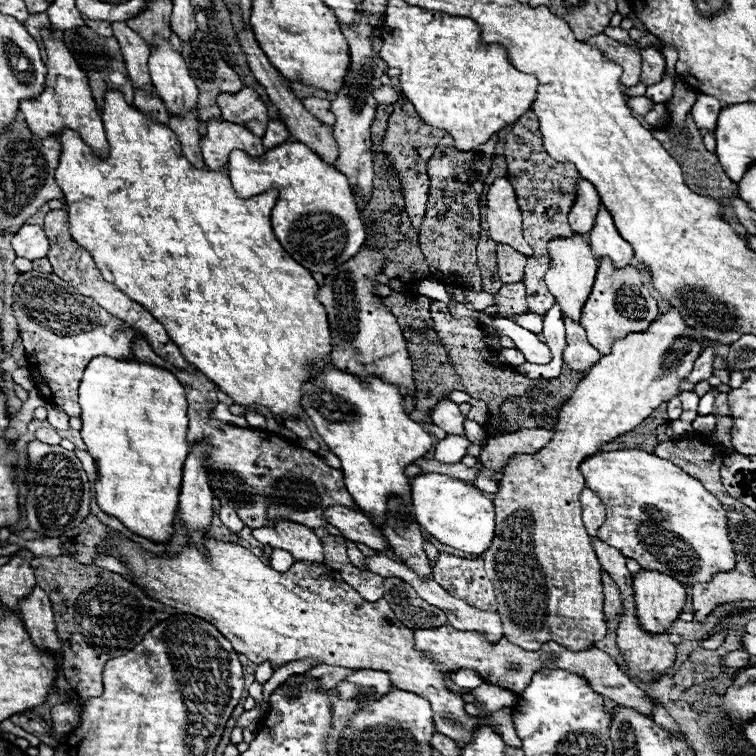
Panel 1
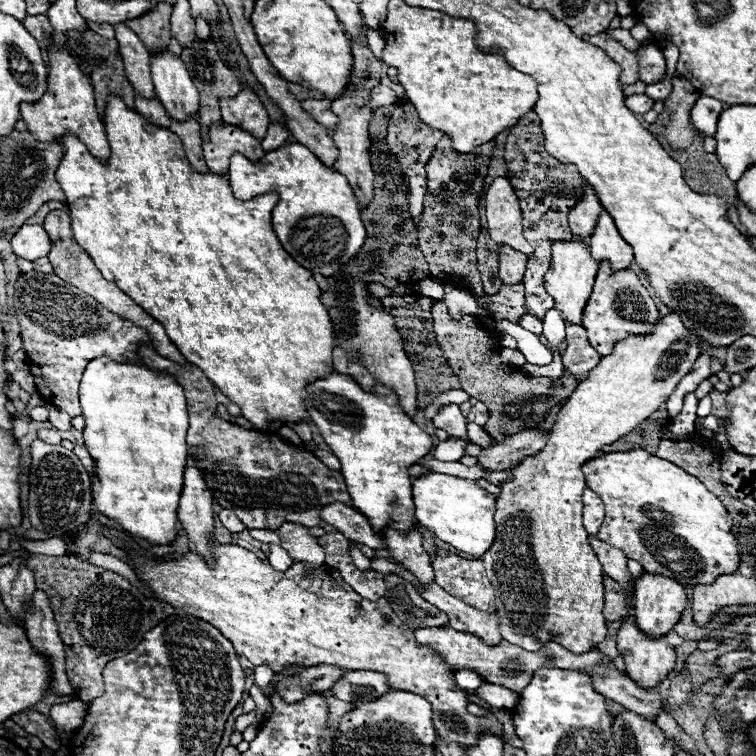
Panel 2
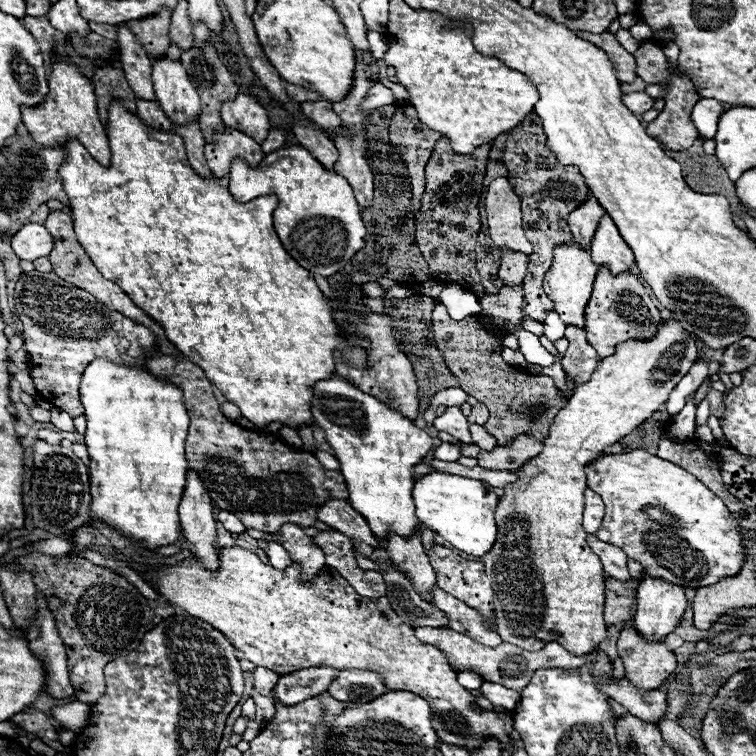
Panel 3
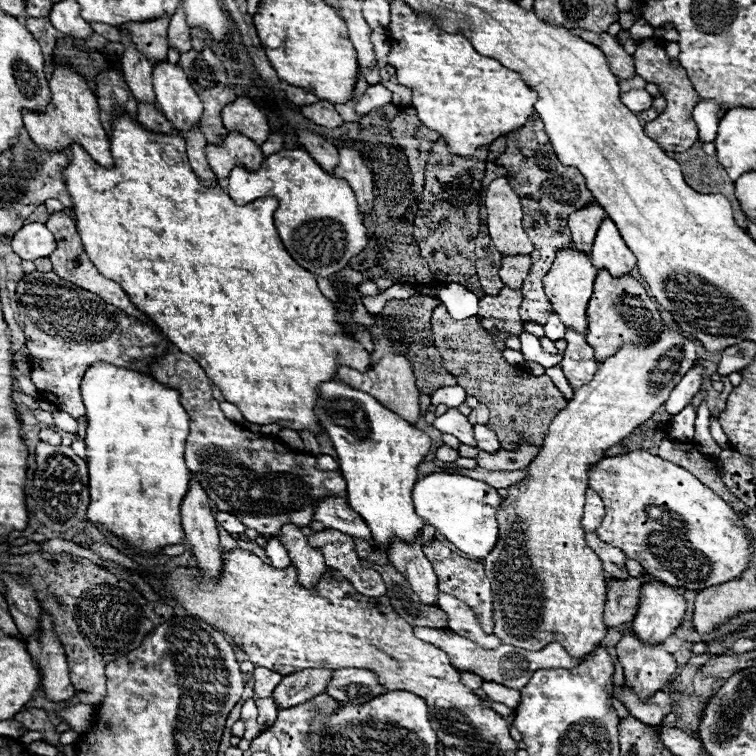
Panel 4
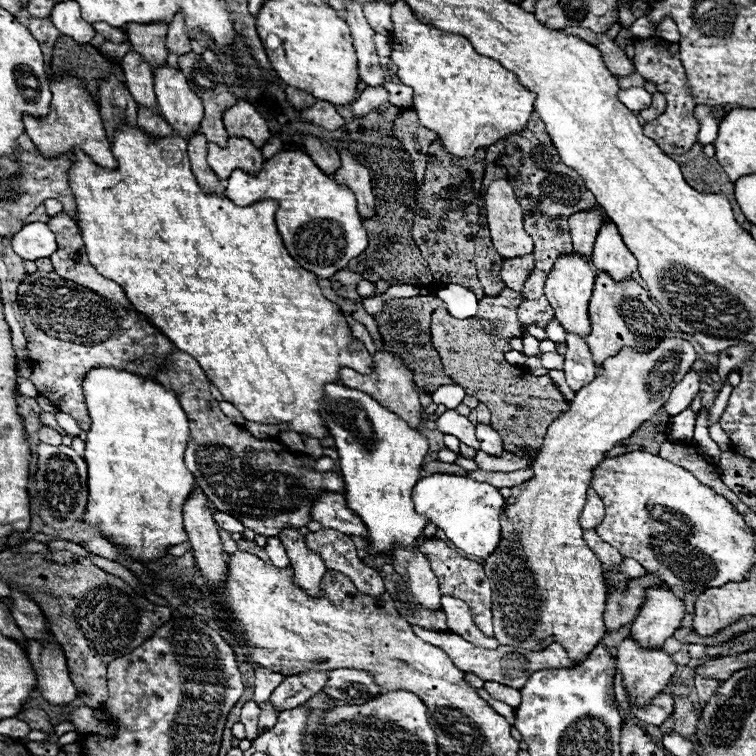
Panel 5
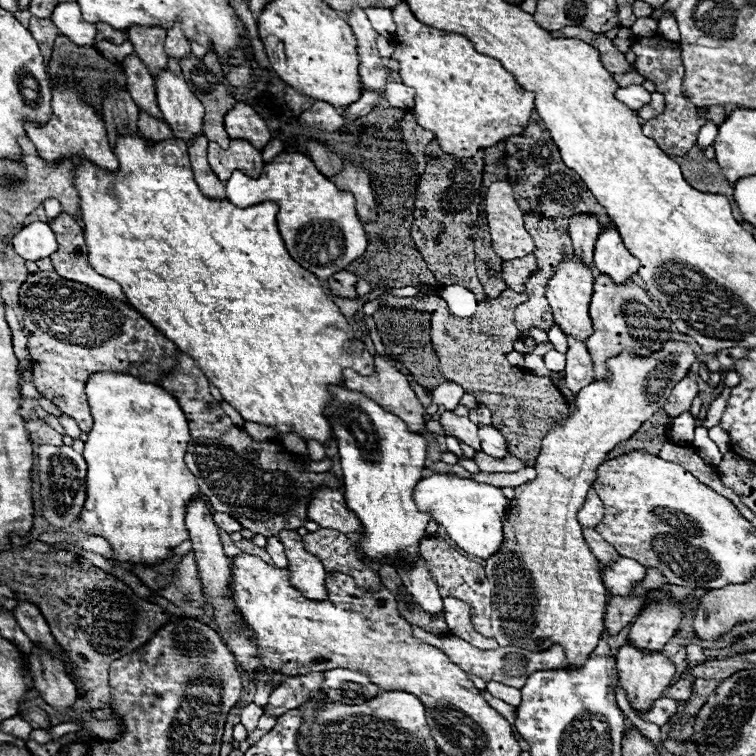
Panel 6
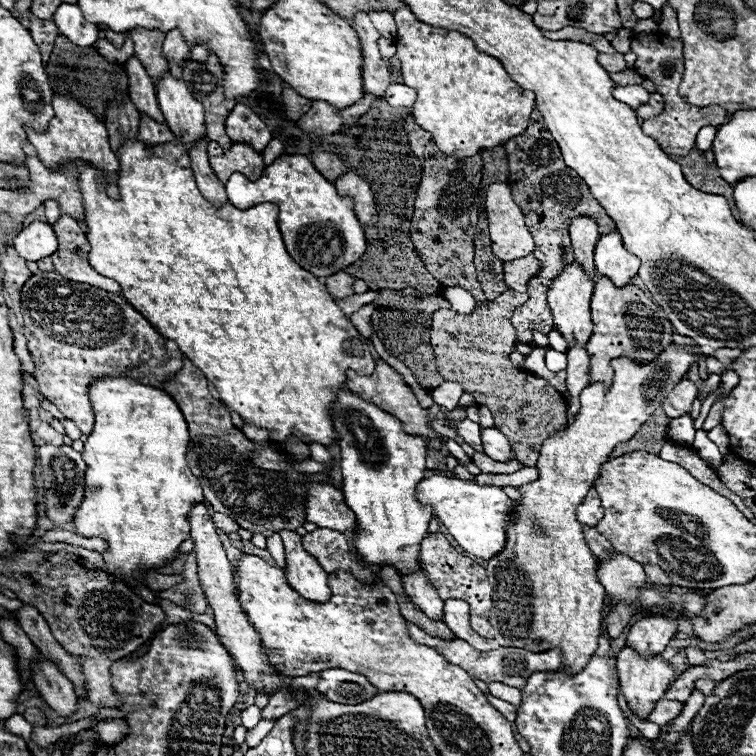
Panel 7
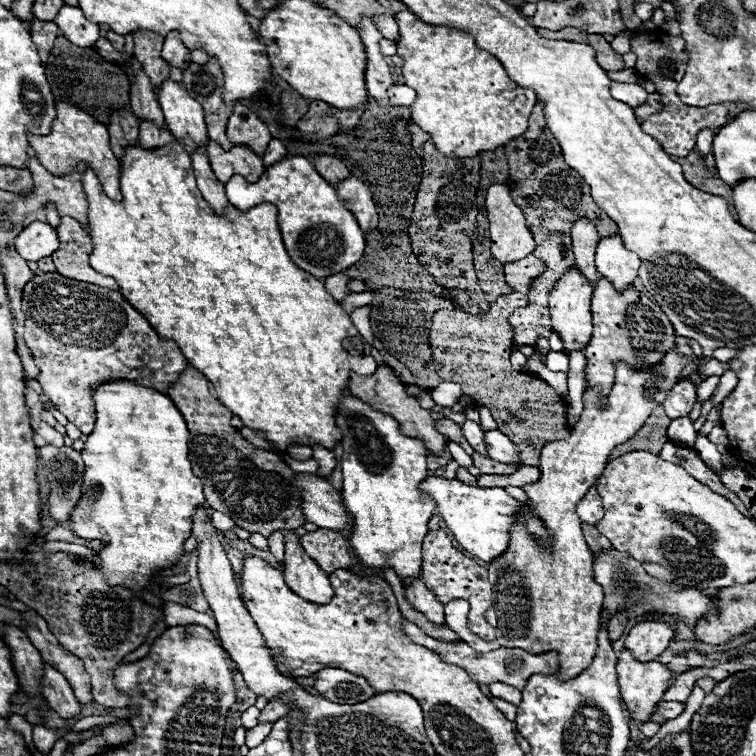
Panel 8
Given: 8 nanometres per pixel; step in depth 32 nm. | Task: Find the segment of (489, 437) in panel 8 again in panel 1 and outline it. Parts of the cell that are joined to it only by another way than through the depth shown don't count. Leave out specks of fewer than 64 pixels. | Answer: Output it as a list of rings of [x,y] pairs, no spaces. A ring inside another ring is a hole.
[[[466,420],[464,422],[464,430],[466,430],[466,438],[472,442],[472,444],[486,444],[488,442],[488,434],[484,432],[484,428],[480,424],[476,424],[474,420]]]

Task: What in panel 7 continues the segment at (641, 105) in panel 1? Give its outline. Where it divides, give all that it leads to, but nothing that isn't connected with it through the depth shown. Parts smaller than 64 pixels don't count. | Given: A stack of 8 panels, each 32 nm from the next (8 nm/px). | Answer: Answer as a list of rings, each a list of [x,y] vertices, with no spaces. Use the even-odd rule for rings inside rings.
[[[616,84],[612,94],[616,100],[628,104],[630,108],[638,108],[640,104],[646,104],[646,100],[650,98],[650,92],[646,92],[640,84],[628,84],[628,86]]]

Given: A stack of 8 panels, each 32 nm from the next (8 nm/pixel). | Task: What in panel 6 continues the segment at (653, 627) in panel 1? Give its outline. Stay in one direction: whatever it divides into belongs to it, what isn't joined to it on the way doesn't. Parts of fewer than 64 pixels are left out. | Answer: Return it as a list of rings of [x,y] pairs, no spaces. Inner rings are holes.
[[[658,592],[658,596],[660,600],[648,604],[630,628],[628,642],[642,652],[662,652],[682,620],[682,606],[662,592]]]

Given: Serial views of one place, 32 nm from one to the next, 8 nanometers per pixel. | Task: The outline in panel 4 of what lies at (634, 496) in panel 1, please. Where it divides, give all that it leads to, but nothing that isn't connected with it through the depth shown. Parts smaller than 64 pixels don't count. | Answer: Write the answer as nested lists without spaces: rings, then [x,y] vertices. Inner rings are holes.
[[[634,450],[634,452],[628,452],[628,454],[602,458],[598,464],[594,464],[594,466],[590,468],[590,482],[588,482],[588,484],[590,484],[590,488],[592,488],[594,492],[600,494],[600,498],[602,498],[604,504],[606,504],[606,516],[604,516],[602,524],[598,526],[598,530],[596,530],[596,534],[600,536],[600,540],[612,544],[614,548],[620,548],[628,558],[638,560],[650,576],[662,580],[664,584],[678,586],[678,588],[684,588],[684,590],[702,590],[702,588],[716,586],[716,584],[722,584],[722,582],[728,582],[728,580],[738,580],[738,578],[744,574],[744,570],[748,568],[748,562],[750,562],[750,558],[752,558],[752,550],[750,550],[752,538],[750,538],[750,534],[748,534],[748,528],[742,524],[740,516],[730,508],[730,504],[726,504],[726,502],[724,502],[718,494],[714,494],[708,486],[700,484],[700,480],[696,480],[688,470],[684,470],[684,468],[680,468],[680,466],[668,462],[668,460],[662,460],[660,456],[652,456],[652,454],[648,454],[646,450]]]

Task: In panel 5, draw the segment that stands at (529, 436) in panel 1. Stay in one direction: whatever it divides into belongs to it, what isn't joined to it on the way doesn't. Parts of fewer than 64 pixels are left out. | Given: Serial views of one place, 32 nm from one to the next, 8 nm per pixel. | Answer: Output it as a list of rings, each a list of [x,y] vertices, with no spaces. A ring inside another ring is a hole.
[[[478,452],[474,460],[478,468],[486,472],[516,472],[516,470],[528,468],[528,462],[530,462],[530,458],[522,458],[510,452],[506,452],[504,456],[488,456],[486,452]]]

